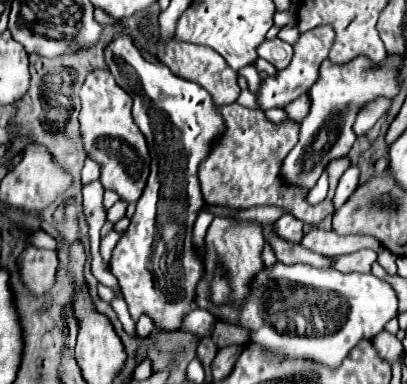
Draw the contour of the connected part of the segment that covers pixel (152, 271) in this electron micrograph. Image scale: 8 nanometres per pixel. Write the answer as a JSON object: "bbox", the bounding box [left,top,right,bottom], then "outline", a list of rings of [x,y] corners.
{"bbox":[104,33,224,331],"outline":[[[118,33],[114,37],[114,41],[104,49],[104,61],[106,61],[106,67],[112,71],[112,75],[116,77],[116,83],[124,87],[124,91],[128,91],[128,95],[132,95],[134,99],[132,117],[136,125],[140,127],[140,131],[144,133],[148,141],[150,157],[152,157],[146,189],[136,203],[136,213],[130,221],[130,227],[126,229],[124,237],[120,239],[120,243],[116,245],[112,253],[110,269],[112,269],[112,275],[118,279],[118,285],[124,293],[124,301],[128,303],[128,311],[134,321],[138,321],[142,313],[148,313],[154,319],[154,323],[158,323],[164,331],[178,331],[182,317],[196,307],[194,289],[202,277],[202,269],[200,269],[202,263],[196,257],[196,251],[192,247],[192,225],[196,221],[198,209],[202,207],[200,181],[196,171],[198,171],[200,159],[208,155],[208,149],[212,141],[216,139],[216,135],[224,131],[224,123],[206,89],[202,89],[198,83],[176,77],[166,67],[148,63],[128,35]]]}

